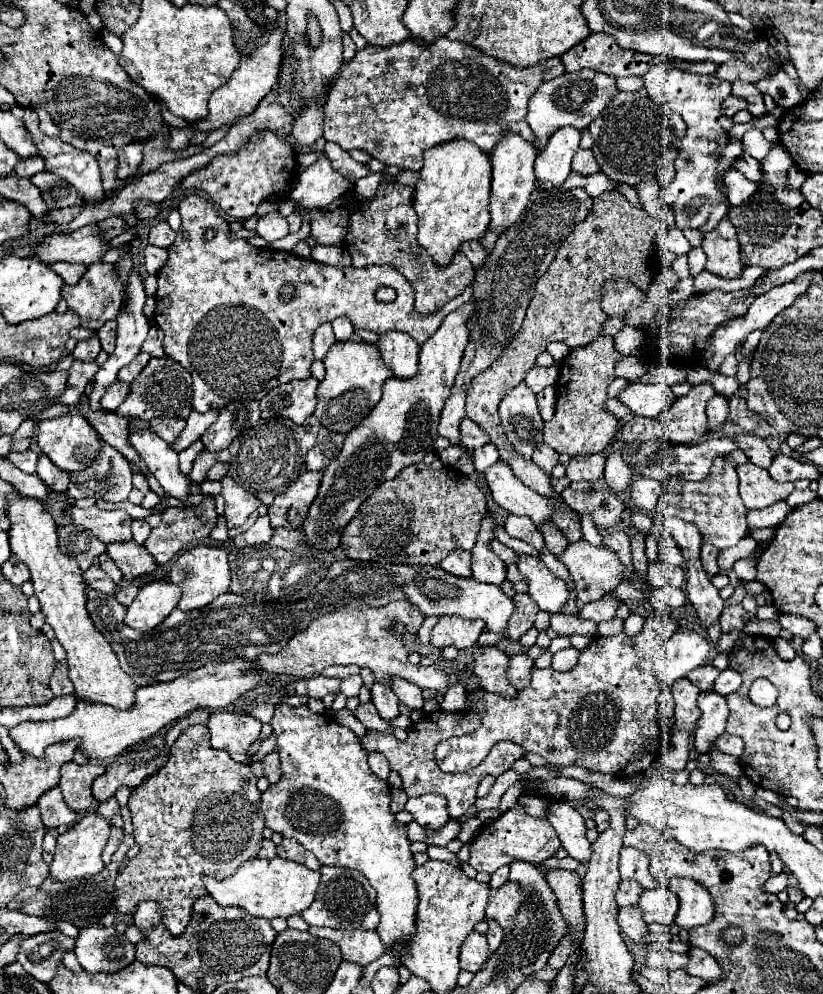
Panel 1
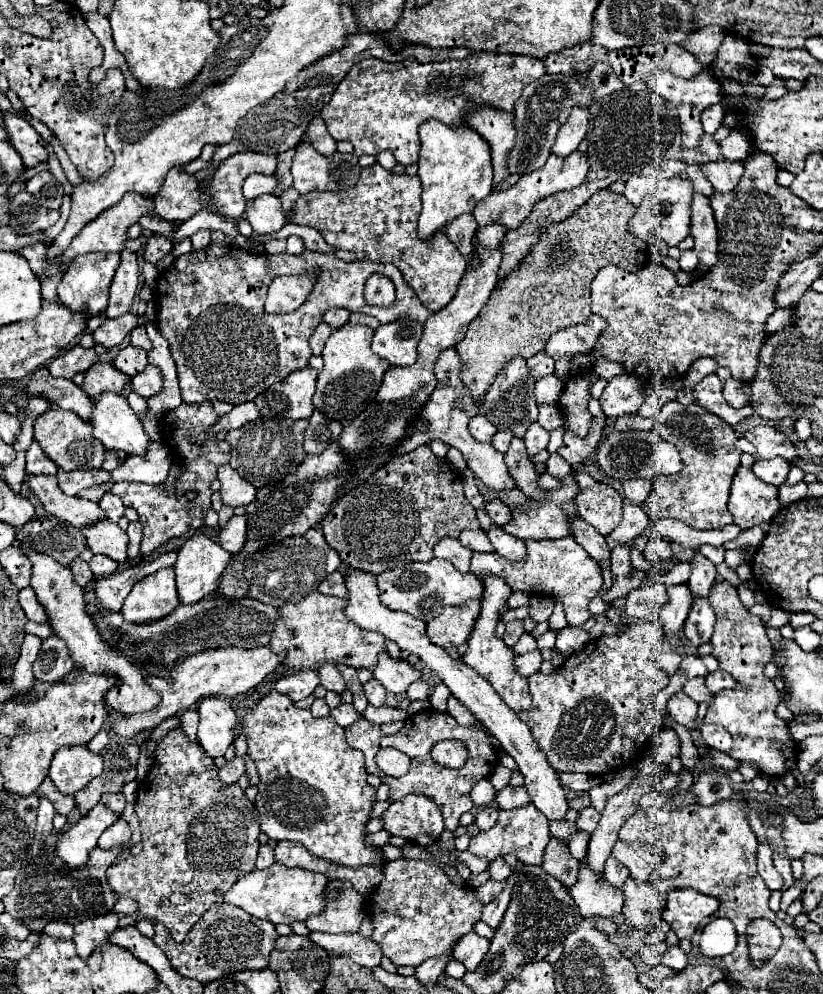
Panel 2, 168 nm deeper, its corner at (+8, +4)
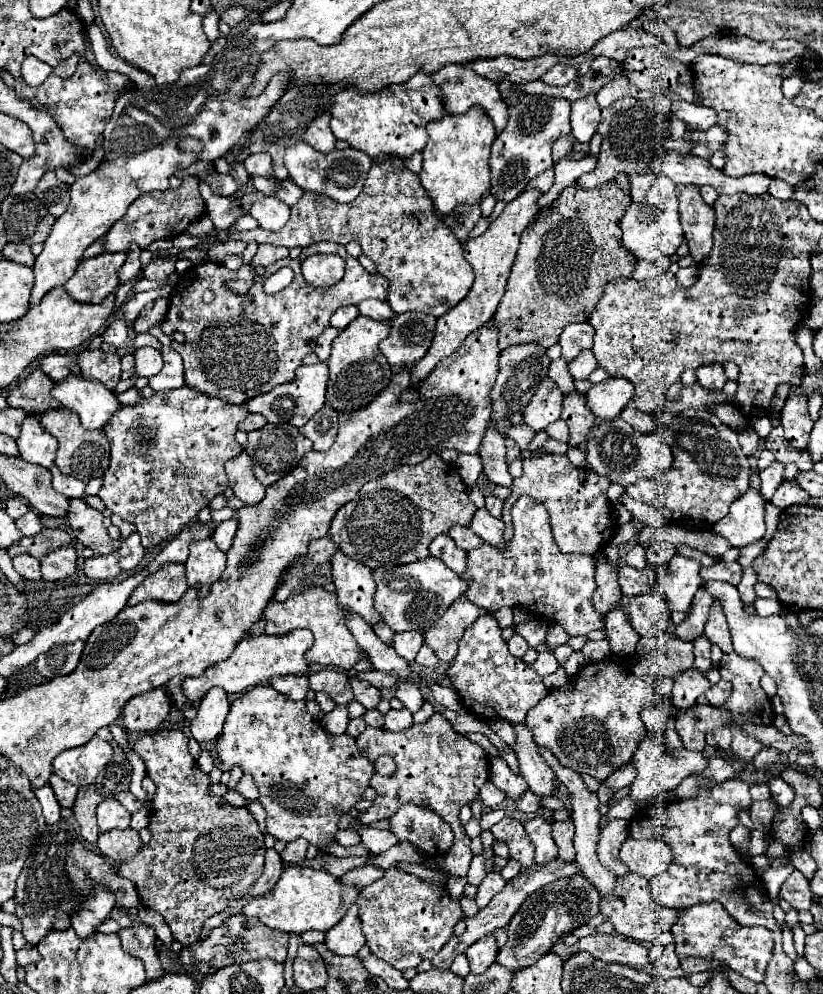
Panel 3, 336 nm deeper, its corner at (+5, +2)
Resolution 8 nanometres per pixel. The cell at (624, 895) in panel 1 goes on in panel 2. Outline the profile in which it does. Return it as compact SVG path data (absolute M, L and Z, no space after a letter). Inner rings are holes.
M612 856L608 858L608 862L604 864L604 878L606 878L606 882L610 884L610 886L614 886L614 888L622 888L624 886L624 882L626 882L626 878L628 878L630 874L628 874L628 868L626 866L622 866L618 860L614 860Z

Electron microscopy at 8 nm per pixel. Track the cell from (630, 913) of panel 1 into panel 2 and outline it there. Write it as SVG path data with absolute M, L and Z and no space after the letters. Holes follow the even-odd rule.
M584 862L578 882L570 888L570 892L582 916L612 918L622 912L622 904L624 904L622 890L616 890L608 882L598 880Z

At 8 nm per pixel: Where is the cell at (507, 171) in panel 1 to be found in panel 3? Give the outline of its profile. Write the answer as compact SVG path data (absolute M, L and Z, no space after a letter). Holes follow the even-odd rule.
M447 64L447 66L443 66L435 74L431 74L431 80L441 88L441 96L443 96L443 104L445 104L445 112L447 114L463 114L473 104L481 104L485 108L485 112L489 114L489 118L493 120L495 130L501 132L505 128L509 112L507 112L507 104L501 100L501 94L497 90L497 82L483 80L483 76L475 74L467 66L459 66L459 64Z

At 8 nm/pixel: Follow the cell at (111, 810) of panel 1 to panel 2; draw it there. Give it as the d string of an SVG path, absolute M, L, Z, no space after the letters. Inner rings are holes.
M120 792L104 794L100 802L102 802L102 804L106 804L106 806L108 806L112 812L116 812L116 814L122 814L122 810L124 810L124 806L126 806L126 800L124 800L124 796L122 796Z

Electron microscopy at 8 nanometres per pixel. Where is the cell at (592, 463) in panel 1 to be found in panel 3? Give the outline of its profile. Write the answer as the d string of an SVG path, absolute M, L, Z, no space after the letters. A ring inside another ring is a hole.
M565 394L563 396L563 410L561 410L561 420L569 426L569 446L581 446L585 442L589 428L593 426L593 412L587 410L583 394Z

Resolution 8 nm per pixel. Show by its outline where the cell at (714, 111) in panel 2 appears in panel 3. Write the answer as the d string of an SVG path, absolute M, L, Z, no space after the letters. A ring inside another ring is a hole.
M673 102L673 114L685 122L691 130L707 130L717 124L717 112L707 106L697 106L691 102Z

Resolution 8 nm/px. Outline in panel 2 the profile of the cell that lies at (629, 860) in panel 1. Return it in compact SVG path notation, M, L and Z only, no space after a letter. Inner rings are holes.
M616 842L612 856L630 870L630 876L638 882L646 882L656 864L664 858L662 846L640 842Z

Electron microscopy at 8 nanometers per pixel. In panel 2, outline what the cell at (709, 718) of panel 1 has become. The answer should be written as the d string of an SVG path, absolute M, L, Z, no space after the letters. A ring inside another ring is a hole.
M698 676L698 678L692 678L692 680L688 680L686 684L684 684L684 688L682 688L690 698L694 698L696 702L706 702L706 704L712 704L712 694L708 692L708 688L704 686L704 678L702 676Z

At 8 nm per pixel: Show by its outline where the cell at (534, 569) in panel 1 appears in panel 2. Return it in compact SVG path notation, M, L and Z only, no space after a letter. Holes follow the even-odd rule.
M490 528L488 538L500 556L504 556L508 560L524 560L526 558L524 542L516 536L502 532L502 528Z

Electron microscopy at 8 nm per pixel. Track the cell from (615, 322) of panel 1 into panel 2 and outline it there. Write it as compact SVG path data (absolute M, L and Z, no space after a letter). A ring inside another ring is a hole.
M592 314L586 322L552 334L550 340L546 342L544 352L554 360L572 352L584 354L596 344L596 338L604 332L604 326L606 326L604 318L600 318L598 314Z

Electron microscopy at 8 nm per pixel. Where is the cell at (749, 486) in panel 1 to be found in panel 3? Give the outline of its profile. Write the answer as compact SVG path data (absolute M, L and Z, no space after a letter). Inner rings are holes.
M757 490L745 492L735 504L731 504L729 516L713 524L711 532L723 536L733 548L749 546L765 534L765 500Z

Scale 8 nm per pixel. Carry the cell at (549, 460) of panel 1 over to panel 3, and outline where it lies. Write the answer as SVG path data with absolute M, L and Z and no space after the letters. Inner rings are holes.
M511 424L511 428L507 428L507 432L505 432L503 436L505 436L505 438L515 440L515 442L519 444L519 448L521 448L521 450L525 450L525 448L529 446L529 442L533 440L535 432L533 432L531 428L527 428L525 424Z

